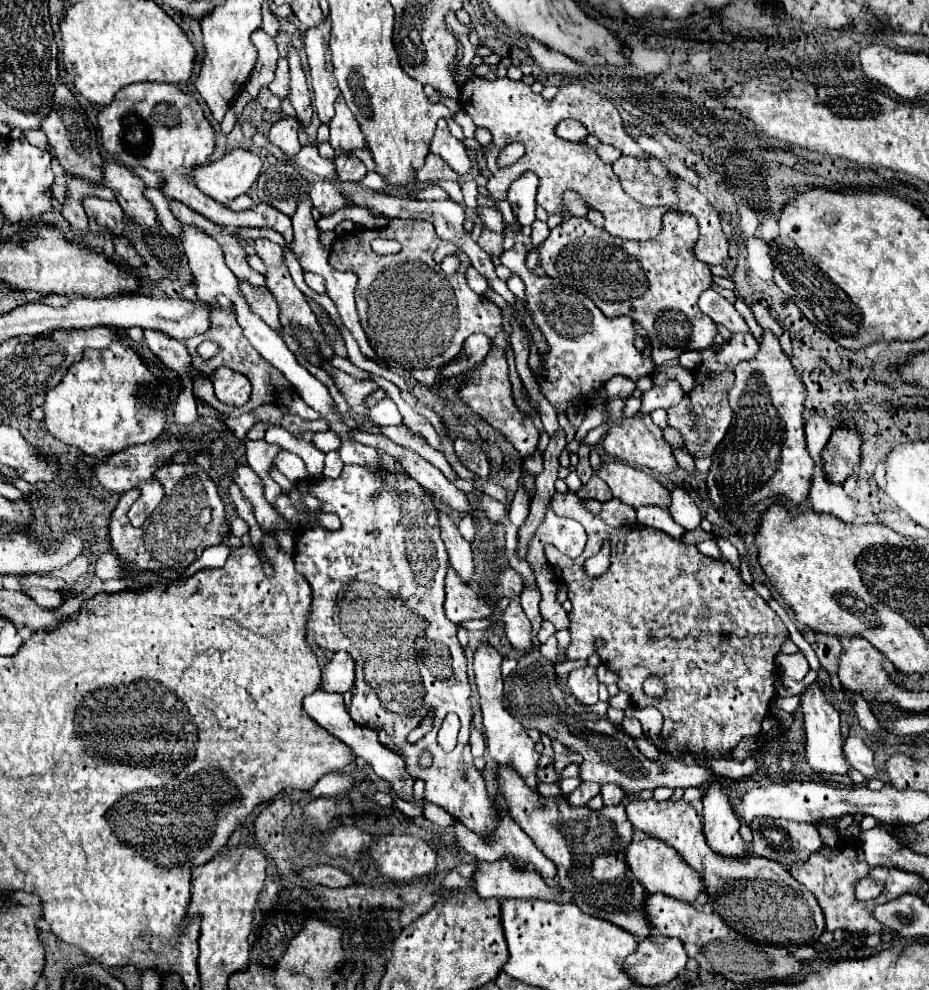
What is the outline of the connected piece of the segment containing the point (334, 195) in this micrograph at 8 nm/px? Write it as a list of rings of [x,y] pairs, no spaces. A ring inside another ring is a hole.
[[[315,182],[309,192],[309,198],[313,202],[313,208],[317,208],[321,216],[331,216],[345,204],[343,196],[331,182]]]

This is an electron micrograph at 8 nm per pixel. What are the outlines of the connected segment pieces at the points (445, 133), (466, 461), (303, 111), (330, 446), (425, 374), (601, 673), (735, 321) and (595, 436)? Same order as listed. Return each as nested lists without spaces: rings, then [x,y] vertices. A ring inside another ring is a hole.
[[[437,122],[437,130],[435,136],[431,140],[429,150],[437,156],[441,156],[457,174],[467,174],[471,170],[471,160],[469,154],[463,146],[463,142],[459,142],[447,128],[447,122]]]
[[[459,438],[459,440],[455,440],[455,452],[459,456],[459,462],[467,470],[477,474],[479,478],[487,478],[489,476],[489,458],[477,444]]]
[[[289,50],[289,66],[291,66],[291,104],[295,108],[295,116],[297,120],[307,126],[311,122],[311,96],[307,90],[307,82],[305,82],[305,74],[299,62],[299,54],[295,50]]]
[[[327,430],[327,432],[317,432],[311,436],[311,442],[313,446],[317,446],[321,452],[331,452],[331,450],[339,450],[341,446],[341,438],[333,432],[333,430]]]
[[[427,368],[427,370],[413,370],[413,378],[419,380],[425,386],[433,386],[435,382],[439,382],[439,370],[437,368]]]
[[[601,664],[597,667],[597,679],[599,683],[604,683],[608,686],[610,684],[616,684],[618,676],[607,668],[607,666]]]
[[[709,288],[699,298],[699,308],[703,314],[707,314],[715,324],[725,326],[729,332],[751,332],[743,316],[735,310],[735,306],[725,300],[717,290]]]
[[[605,422],[605,424],[601,424],[601,426],[597,426],[597,428],[593,428],[593,430],[585,436],[585,440],[583,440],[583,442],[585,442],[587,446],[595,446],[595,444],[597,444],[605,434],[607,434],[607,430],[609,430],[609,428],[611,428],[611,424],[607,424],[607,422]]]

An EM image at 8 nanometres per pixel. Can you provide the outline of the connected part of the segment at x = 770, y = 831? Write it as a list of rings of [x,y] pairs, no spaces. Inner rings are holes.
[[[755,818],[749,824],[753,832],[753,854],[781,862],[789,868],[795,862],[803,862],[809,854],[817,852],[823,838],[813,824],[799,824],[789,820]]]

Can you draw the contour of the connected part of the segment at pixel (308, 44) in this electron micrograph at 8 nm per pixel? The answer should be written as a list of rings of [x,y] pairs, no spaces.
[[[325,18],[323,24],[309,28],[305,34],[305,52],[309,58],[309,72],[311,72],[311,86],[313,86],[313,106],[317,116],[323,124],[329,124],[335,110],[333,102],[339,96],[337,82],[333,78],[331,66],[331,52],[329,52],[329,28],[331,20]]]

